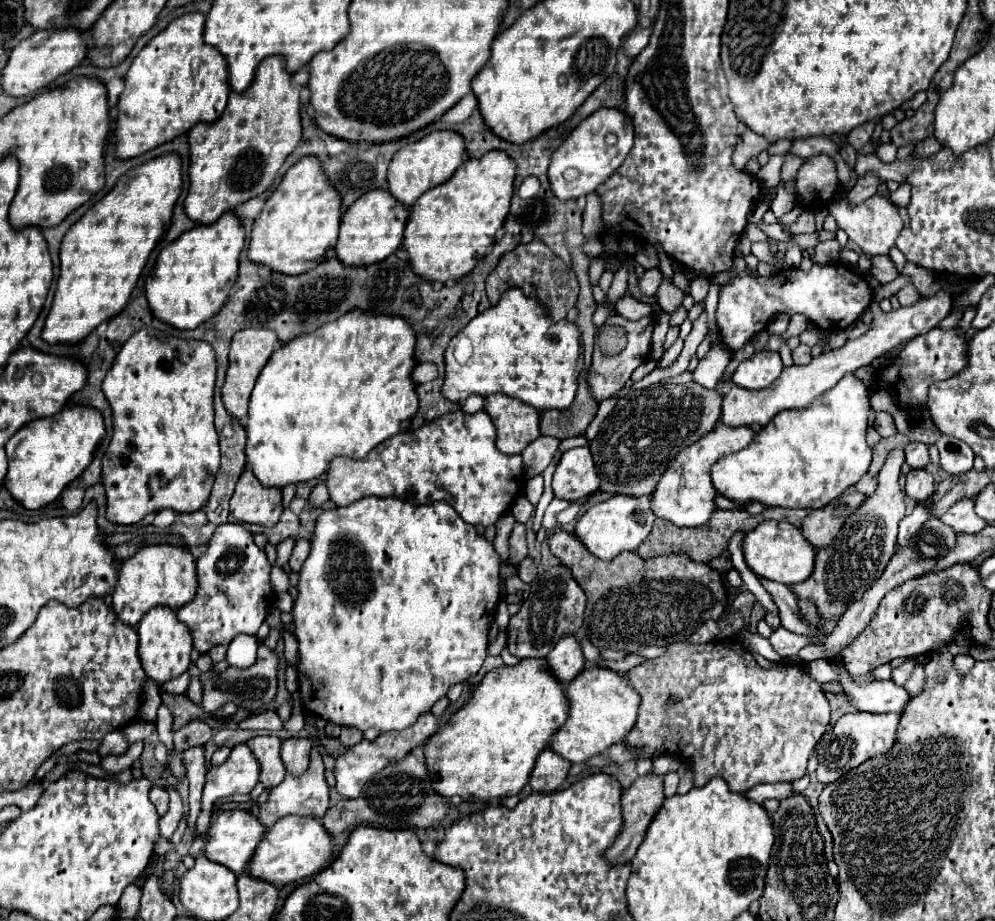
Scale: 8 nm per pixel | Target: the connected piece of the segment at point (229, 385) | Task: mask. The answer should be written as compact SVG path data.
M245 328L233 336L231 352L229 352L229 370L227 370L227 378L223 384L223 404L233 418L237 420L247 418L247 406L249 406L253 384L259 372L263 370L263 366L267 364L269 356L277 350L277 346L279 346L277 334L265 328Z

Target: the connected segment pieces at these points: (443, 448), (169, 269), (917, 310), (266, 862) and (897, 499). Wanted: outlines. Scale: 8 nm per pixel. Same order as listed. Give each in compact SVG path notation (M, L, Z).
M457 410L445 416L439 416L417 430L407 430L407 432L401 432L399 436L393 436L381 442L363 460L349 460L345 456L333 458L329 472L325 472L325 484L327 484L331 500L337 506L347 506L365 496L395 496L411 504L427 504L427 502L443 500L451 504L467 524L487 528L487 526L495 526L499 516L513 506L523 484L521 456L519 454L507 456L499 452L495 442L497 442L497 432L485 410L475 414Z
M233 210L225 212L221 220L205 224L205 228L197 224L189 232L181 234L161 250L155 270L145 282L145 296L151 312L179 330L193 330L201 322L209 320L229 298L229 290L237 280L239 254L243 246L245 228Z
M944 290L934 296L921 296L915 304L899 308L899 310L891 310L891 312L881 312L879 304L875 302L869 306L869 310L873 314L873 322L871 322L869 330L863 336L849 340L843 348L821 352L819 356L815 356L811 360L811 364L783 368L779 380L765 390L747 390L741 386L733 386L723 396L719 422L723 422L725 426L753 426L755 430L759 430L781 410L805 408L805 404L809 404L811 400L815 400L817 396L821 396L823 392L833 388L845 374L851 374L857 368L871 364L873 358L893 350L901 344L907 344L915 336L921 336L921 334L929 332L931 328L939 326L939 322L947 316L947 312L951 308L951 294Z
M285 816L275 826L267 828L265 838L257 846L247 872L255 878L271 884L291 884L297 880L309 880L319 874L333 858L331 836L321 828L321 820L313 816Z
M903 450L889 452L879 472L877 490L871 496L867 496L863 506L845 520L835 542L831 546L817 550L815 570L811 578L789 588L795 592L797 598L811 600L817 606L817 612L821 618L839 620L845 608L849 606L849 602L855 596L861 598L863 592L867 592L879 580L881 572L887 568L895 552L899 522L905 518L905 502L903 502L905 494L901 492L897 484L903 462L905 462Z

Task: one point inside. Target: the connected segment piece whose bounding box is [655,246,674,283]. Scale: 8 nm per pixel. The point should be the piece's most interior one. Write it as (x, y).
(665, 266)

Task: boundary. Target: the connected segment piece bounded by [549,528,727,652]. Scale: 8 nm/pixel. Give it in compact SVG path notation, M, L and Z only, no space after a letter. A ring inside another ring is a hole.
M557 528L549 538L551 552L573 570L573 578L587 594L585 634L597 648L639 652L647 646L669 646L691 636L709 620L727 612L723 576L709 564L681 554L665 554L643 560L623 552L613 560L597 560L571 532Z

